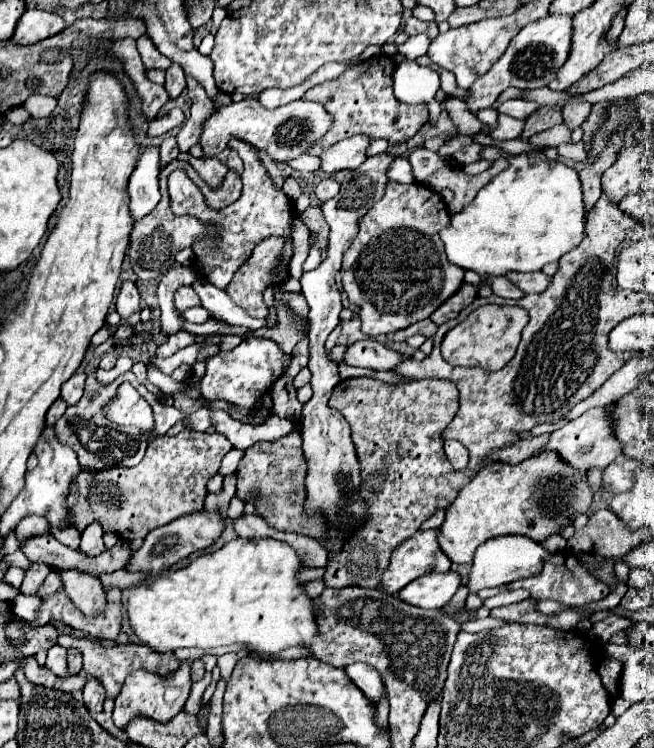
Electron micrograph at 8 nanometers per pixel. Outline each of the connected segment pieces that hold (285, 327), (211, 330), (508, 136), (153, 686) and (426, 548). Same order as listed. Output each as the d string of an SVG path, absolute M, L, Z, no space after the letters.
M274 300L274 305L277 311L277 326L275 328L262 327L256 330L251 330L247 337L271 338L277 342L279 348L289 354L293 350L293 346L305 338L305 320L295 318L285 303Z
M215 318L207 320L205 324L191 324L191 322L185 320L181 330L185 332L191 332L191 334L205 334L205 336L211 336L211 334L239 334L243 336L247 332L247 328L241 328L241 326L225 326L221 322L217 322Z
M501 114L498 116L498 125L491 131L493 139L507 141L517 139L524 128L524 121Z
M183 662L181 668L177 672L173 672L169 678L157 678L151 676L151 672L133 672L125 682L123 688L119 692L119 696L115 698L115 710L113 710L113 722L119 730L125 730L127 724L135 718L135 716L143 716L143 718L151 718L159 724L167 724L171 718L175 718L183 706L185 700L189 698L189 688L191 688L191 678L189 678L189 662Z
M427 530L415 532L403 544L399 544L391 554L391 562L383 572L377 590L395 596L417 576L425 576L429 572L449 572L451 560L437 548L435 538L437 530Z

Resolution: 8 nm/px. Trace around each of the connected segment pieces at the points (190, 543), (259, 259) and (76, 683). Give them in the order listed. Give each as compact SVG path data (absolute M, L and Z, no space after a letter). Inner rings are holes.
M193 512L191 516L181 516L181 520L173 520L173 524L165 524L145 538L143 546L133 554L133 562L129 562L129 572L143 572L149 576L157 576L163 570L169 570L175 562L187 558L195 550L209 548L225 530L225 518L217 512Z
M281 238L263 240L255 248L251 260L241 266L241 270L233 276L227 288L231 300L243 306L247 314L253 318L265 318L269 314L263 302L263 290L271 286L271 270L277 266L281 248L283 248Z
M73 676L73 678L65 678L65 680L63 680L59 686L55 686L55 688L63 690L63 692L75 692L75 690L83 690L83 684L85 684L85 678Z

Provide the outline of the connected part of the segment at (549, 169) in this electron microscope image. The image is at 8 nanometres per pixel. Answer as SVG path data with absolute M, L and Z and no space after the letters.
M543 152L509 156L511 166L495 176L489 186L481 188L477 196L457 214L451 214L449 226L439 236L445 244L445 252L451 264L473 270L479 276L505 276L509 272L537 272L547 262L559 260L565 252L577 248L583 240L585 228L585 204L581 196L581 182L573 168L549 160Z

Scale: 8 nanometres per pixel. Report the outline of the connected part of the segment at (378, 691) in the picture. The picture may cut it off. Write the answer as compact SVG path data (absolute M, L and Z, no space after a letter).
M363 662L347 666L345 672L359 686L359 690L365 694L369 704L373 708L377 708L379 700L385 696L385 686L383 686L381 674L371 664L363 664Z

